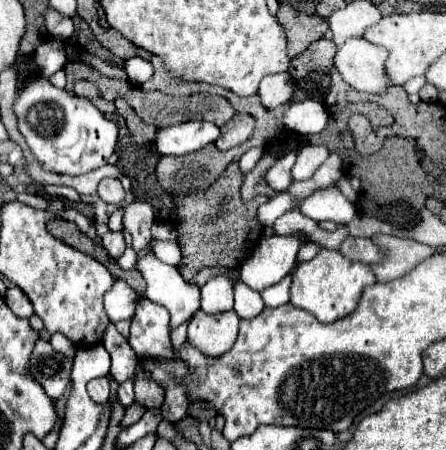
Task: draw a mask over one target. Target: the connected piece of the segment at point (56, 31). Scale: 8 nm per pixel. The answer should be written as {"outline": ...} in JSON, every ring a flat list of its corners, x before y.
{"outline":[[47,9,47,13,45,13,45,25,47,25,47,31,49,31,49,35,53,39,57,39,57,41,69,41,71,27,73,27,71,19,63,17,55,9]]}

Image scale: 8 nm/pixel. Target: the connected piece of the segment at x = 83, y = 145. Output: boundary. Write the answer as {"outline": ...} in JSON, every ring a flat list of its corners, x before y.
{"outline":[[45,77,25,85,13,105,17,129,25,137,31,153,45,171,59,175,83,175,107,163,117,145,117,125,109,121,93,103,65,89,53,87]]}

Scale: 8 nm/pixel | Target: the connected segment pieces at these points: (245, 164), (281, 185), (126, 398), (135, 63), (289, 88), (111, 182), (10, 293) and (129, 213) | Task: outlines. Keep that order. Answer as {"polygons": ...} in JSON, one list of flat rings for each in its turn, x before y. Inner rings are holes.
{"polygons":[[[253,147,253,149,249,149,243,157,241,157,241,161,239,161,239,165,241,165,241,171,243,173,247,173,249,169,253,169,255,167,255,163,261,159,261,155,263,155,263,151,265,151,265,147]],[[291,151,291,153,283,155,281,159,277,159,273,167,269,167,269,171,265,175,265,181,267,181,269,187,273,187,273,191,283,193,283,191,287,191,291,187,291,183,293,183,291,167,293,167,295,159,297,159,297,153]],[[129,379,129,381,119,385,119,401,121,401,123,407,127,407,127,405,131,405,135,401,133,399,133,383,135,383,135,379]],[[141,57,127,59,127,61,123,63,123,69,125,73,127,73,130,81,135,85,141,85,153,77,153,67,151,67,151,63,145,61,145,59,141,59]],[[269,75,261,81,257,91,261,105,265,109,275,109,277,105,283,105,293,95,293,81,289,75]],[[111,177,104,178,99,183,99,197,105,201,105,203,111,203,111,205,121,205,123,203,123,197,125,197,125,191,123,191,123,185,119,179,112,179]],[[9,287,5,291,5,303,21,319,29,319,33,315,31,303,25,299,25,295,21,295,21,291,17,291,17,287]],[[129,203,125,205,125,217,123,217,125,229,133,235,133,249,141,251,147,247,151,239,151,225,155,223,155,213,149,203]]]}

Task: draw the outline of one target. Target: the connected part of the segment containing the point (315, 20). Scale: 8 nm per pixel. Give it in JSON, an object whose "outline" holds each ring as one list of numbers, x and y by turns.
{"outline":[[281,5,277,19,285,31,287,39,287,57,293,59,301,55,313,41,321,39,327,31,327,21,317,15,297,15,297,11,291,11,291,7]]}

